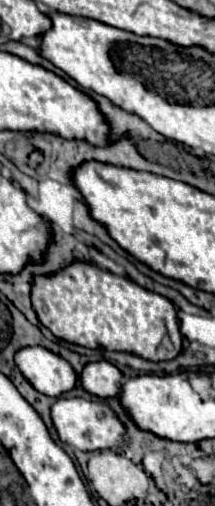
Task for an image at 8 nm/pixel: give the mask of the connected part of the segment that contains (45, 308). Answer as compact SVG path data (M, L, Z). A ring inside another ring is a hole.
M74 263L52 277L36 277L32 305L46 329L80 347L96 349L98 343L102 349L140 355L156 363L176 359L184 347L178 307L170 299L90 263ZM166 337L168 343L162 343Z

